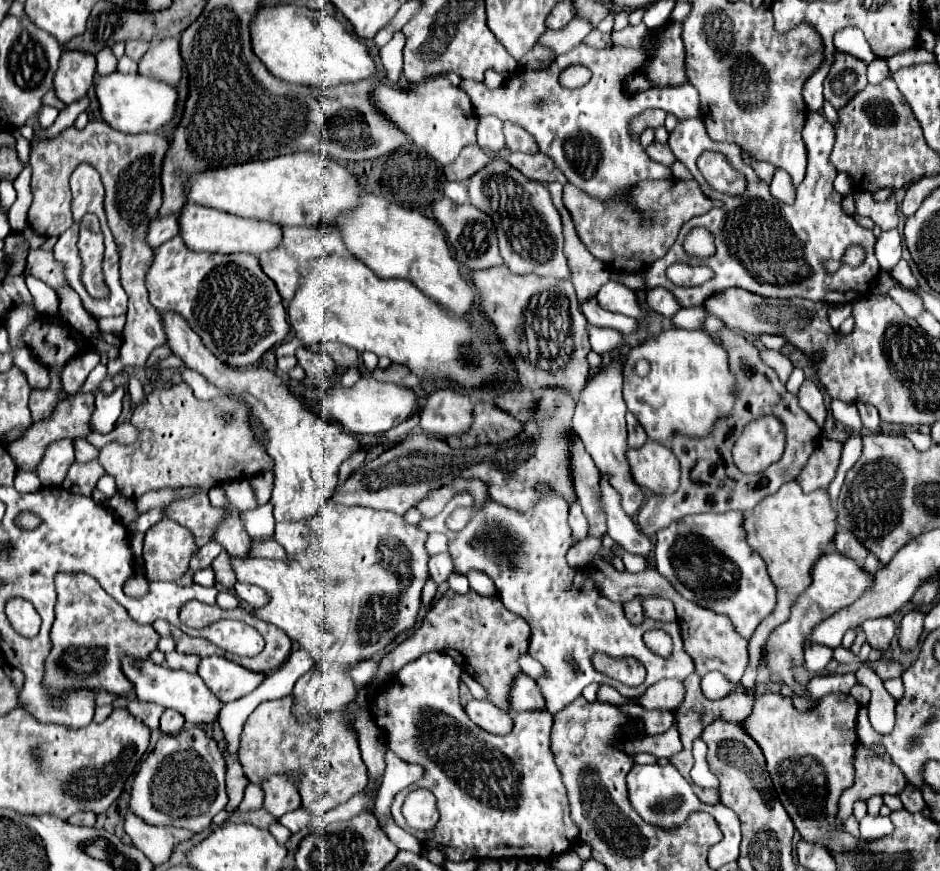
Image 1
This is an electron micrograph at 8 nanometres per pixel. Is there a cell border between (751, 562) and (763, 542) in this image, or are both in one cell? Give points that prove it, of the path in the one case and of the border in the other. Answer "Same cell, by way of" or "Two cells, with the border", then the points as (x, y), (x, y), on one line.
Two cells, with the border (745, 514), (743, 528), (746, 532), (748, 543), (766, 562), (768, 573), (777, 589), (777, 605), (770, 614)

